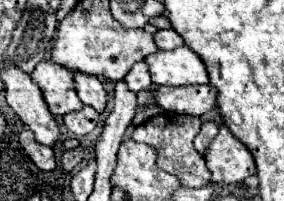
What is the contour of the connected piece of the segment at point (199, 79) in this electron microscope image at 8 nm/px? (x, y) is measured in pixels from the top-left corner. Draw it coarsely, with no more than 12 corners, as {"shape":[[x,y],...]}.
{"shape":[[188,46],[146,56],[154,84],[208,84]]}

